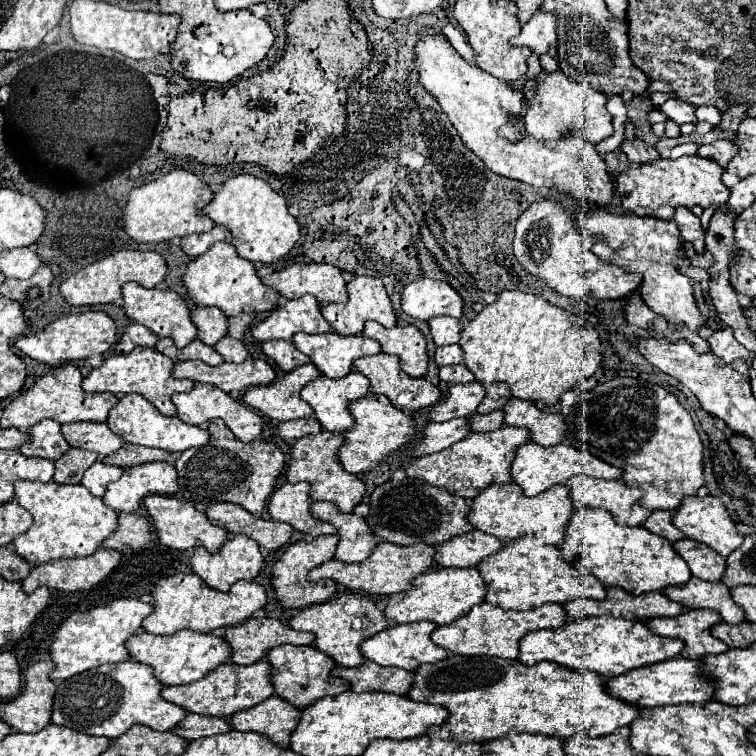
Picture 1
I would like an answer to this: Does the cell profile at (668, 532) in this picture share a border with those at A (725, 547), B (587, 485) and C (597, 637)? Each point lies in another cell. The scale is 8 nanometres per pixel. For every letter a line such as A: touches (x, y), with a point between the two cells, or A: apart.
A: touches (674, 525)
B: touches (646, 517)
C: apart

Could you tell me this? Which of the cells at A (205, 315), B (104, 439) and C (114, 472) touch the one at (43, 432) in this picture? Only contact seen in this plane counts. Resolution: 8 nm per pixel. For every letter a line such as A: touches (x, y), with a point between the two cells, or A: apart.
A: apart
B: touches (64, 437)
C: apart

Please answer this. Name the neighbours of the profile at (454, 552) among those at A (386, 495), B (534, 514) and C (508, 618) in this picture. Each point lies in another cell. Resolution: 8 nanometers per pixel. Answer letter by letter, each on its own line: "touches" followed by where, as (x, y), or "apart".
A: touches (455, 536)
B: touches (489, 533)
C: apart

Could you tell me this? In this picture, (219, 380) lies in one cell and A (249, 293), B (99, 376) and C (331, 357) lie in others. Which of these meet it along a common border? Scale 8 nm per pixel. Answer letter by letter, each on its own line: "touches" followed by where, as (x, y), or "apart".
A: apart
B: touches (179, 378)
C: apart

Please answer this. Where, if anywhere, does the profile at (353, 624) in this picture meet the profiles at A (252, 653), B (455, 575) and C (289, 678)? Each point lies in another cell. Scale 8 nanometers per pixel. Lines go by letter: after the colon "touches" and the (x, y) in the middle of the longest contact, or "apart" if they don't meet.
A: touches (302, 631)
B: touches (386, 617)
C: touches (324, 654)

